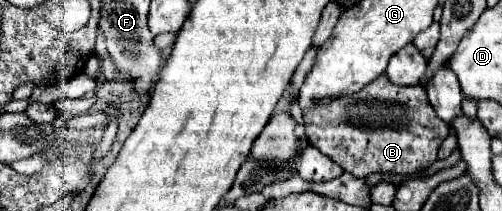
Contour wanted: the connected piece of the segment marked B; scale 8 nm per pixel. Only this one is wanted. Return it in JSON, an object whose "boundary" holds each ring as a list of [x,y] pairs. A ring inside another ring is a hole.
{"boundary":[[[379,75],[379,79],[365,85],[359,93],[339,97],[329,101],[327,105],[313,105],[311,109],[303,109],[303,121],[307,127],[307,141],[317,147],[323,155],[331,157],[345,171],[367,177],[371,173],[413,173],[437,159],[437,149],[441,141],[449,133],[449,125],[445,125],[429,105],[427,93],[419,85],[415,87],[397,87],[387,75]]]}

